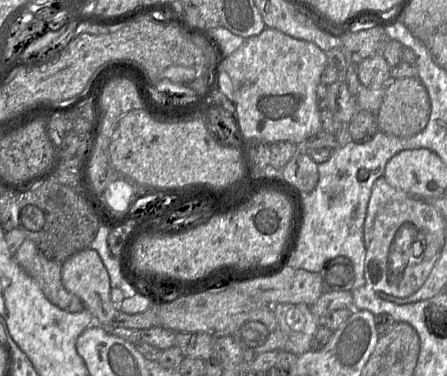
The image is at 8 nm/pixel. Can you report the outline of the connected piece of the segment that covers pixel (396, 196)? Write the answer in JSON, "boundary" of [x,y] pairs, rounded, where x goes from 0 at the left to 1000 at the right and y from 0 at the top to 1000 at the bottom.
{"boundary":[[[859,468],[848,471],[837,484],[814,588],[814,652],[819,660],[830,646],[837,588],[848,548],[872,535],[906,529],[911,521],[915,519],[875,497]]]}

